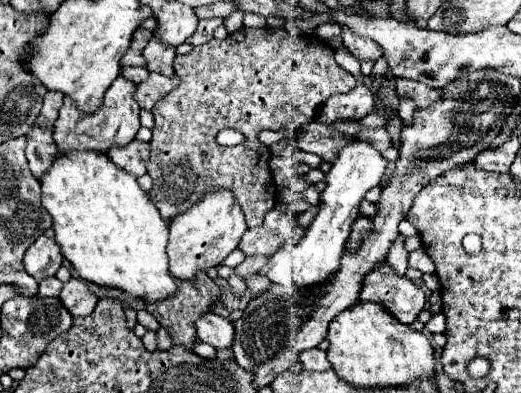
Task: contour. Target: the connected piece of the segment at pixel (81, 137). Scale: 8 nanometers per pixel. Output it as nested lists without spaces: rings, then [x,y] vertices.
[[[118,76],[118,80],[114,80],[114,84],[108,88],[102,106],[92,114],[80,112],[76,102],[70,96],[66,96],[60,108],[60,116],[54,124],[54,140],[58,144],[58,150],[60,152],[70,152],[70,150],[108,152],[112,144],[118,144],[118,146],[128,144],[140,128],[140,118],[138,118],[140,106],[134,100],[134,92],[136,92],[136,84],[132,84],[132,80],[124,76]]]

